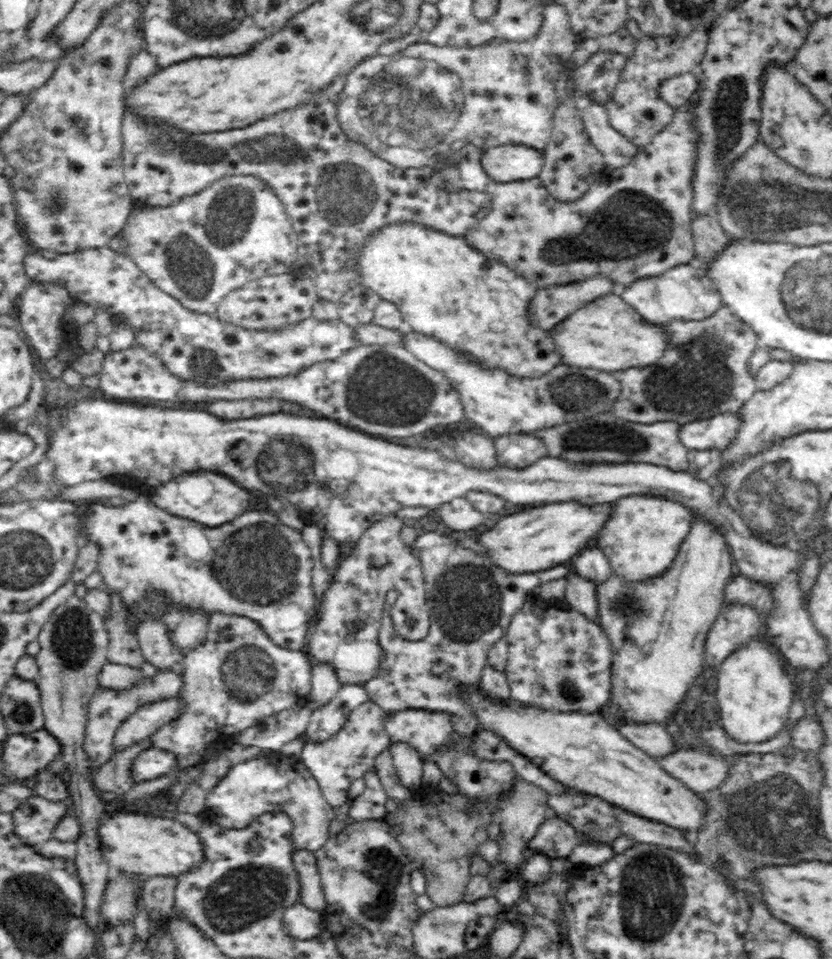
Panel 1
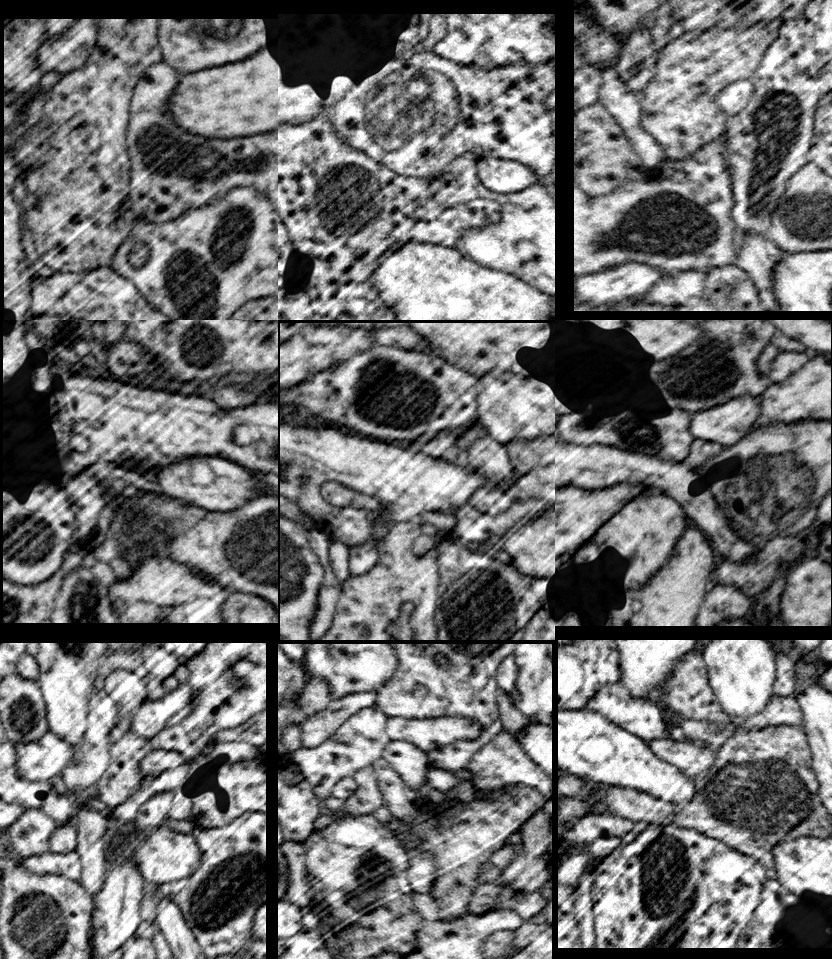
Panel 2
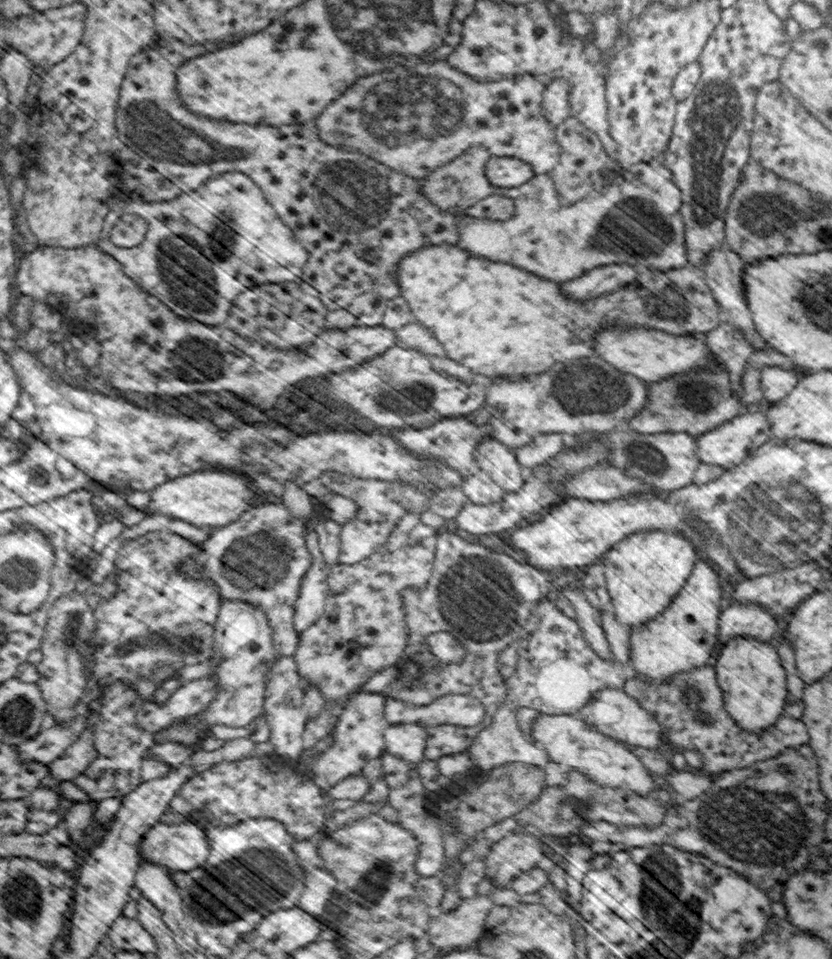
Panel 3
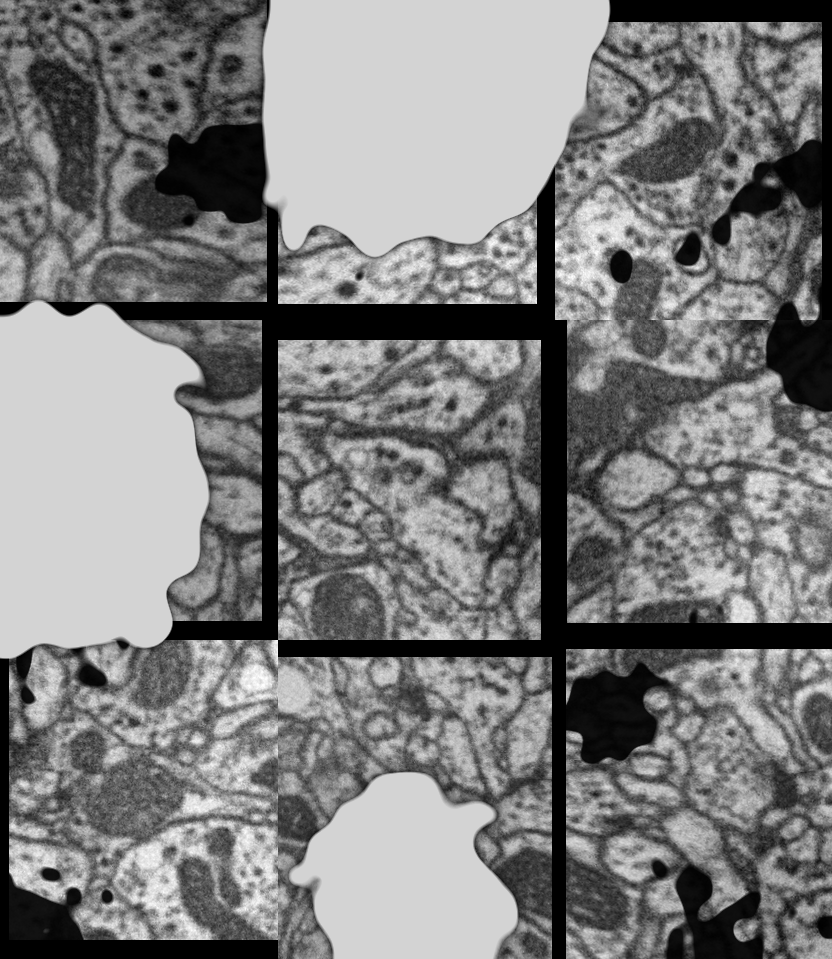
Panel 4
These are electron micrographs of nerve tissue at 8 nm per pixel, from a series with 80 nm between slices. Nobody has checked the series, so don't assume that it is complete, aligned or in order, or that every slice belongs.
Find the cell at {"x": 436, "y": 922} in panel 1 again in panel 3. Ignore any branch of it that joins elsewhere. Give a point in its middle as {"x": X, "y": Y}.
{"x": 458, "y": 928}

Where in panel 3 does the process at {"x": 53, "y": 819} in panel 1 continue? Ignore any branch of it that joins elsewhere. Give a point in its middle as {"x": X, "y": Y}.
{"x": 10, "y": 816}

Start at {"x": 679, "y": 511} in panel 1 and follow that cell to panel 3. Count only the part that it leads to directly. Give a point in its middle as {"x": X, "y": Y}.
{"x": 643, "y": 577}

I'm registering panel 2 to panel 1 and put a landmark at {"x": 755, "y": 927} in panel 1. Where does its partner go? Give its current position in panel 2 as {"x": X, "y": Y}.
{"x": 761, "y": 899}

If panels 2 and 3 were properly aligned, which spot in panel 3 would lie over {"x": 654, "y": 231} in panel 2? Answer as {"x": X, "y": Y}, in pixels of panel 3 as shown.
{"x": 620, "y": 233}

